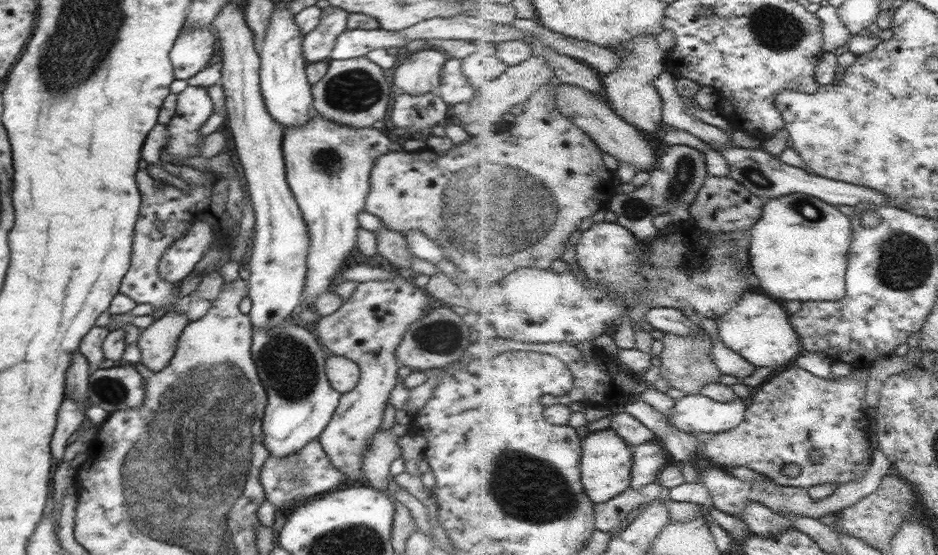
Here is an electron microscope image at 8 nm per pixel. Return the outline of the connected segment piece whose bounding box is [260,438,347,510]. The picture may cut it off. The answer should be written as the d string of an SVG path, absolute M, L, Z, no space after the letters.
M319 438L310 441L306 447L290 456L284 456L284 458L269 456L260 472L260 483L262 483L265 498L272 501L276 510L282 510L282 506L294 506L305 502L304 498L308 498L312 494L322 494L324 490L334 490L344 482L344 478L347 478L347 475L342 474L330 462Z

